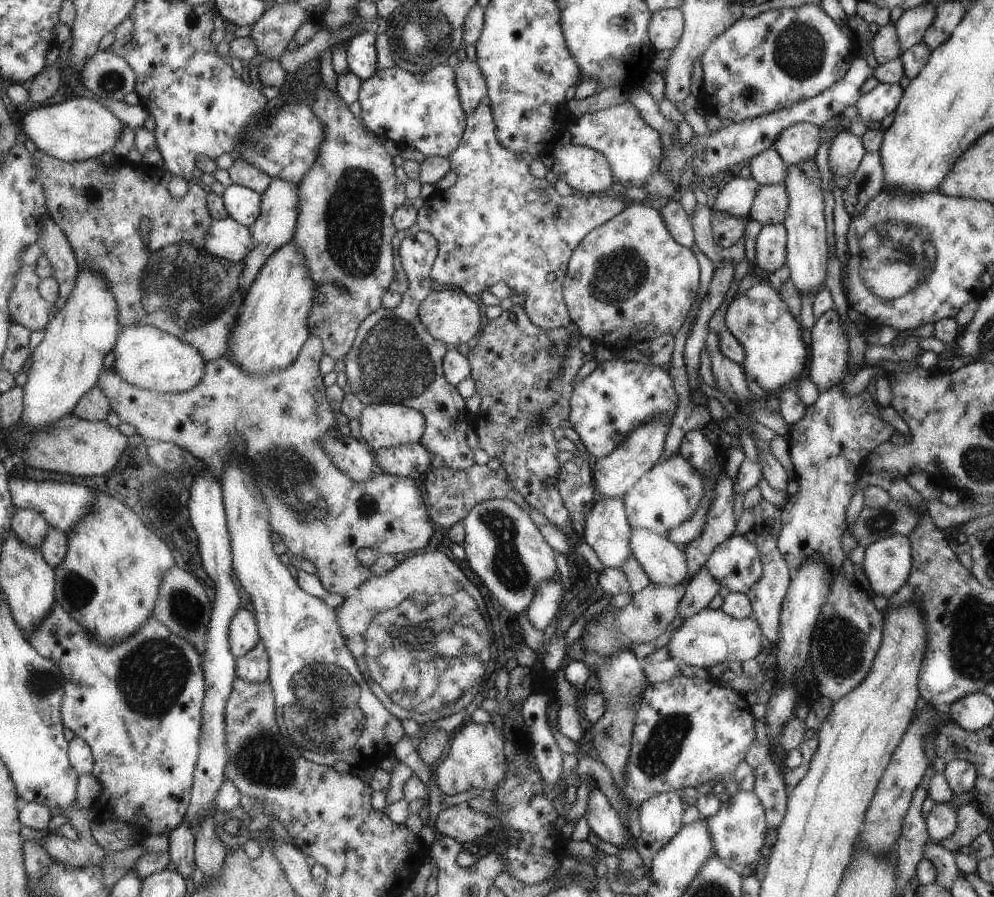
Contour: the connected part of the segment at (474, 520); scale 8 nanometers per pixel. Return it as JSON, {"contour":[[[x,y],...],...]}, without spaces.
{"contour":[[[499,497],[487,499],[476,504],[462,521],[466,526],[465,559],[511,615],[529,608],[542,582],[560,581],[555,562],[555,552],[559,552],[547,544],[529,512],[523,510],[519,503]]]}

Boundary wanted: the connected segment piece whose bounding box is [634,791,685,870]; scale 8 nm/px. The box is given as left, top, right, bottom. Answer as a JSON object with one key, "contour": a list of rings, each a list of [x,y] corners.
{"contour":[[[674,791],[653,795],[637,806],[640,835],[634,839],[634,847],[646,870],[650,867],[654,852],[682,826],[681,815],[684,809],[679,793]]]}

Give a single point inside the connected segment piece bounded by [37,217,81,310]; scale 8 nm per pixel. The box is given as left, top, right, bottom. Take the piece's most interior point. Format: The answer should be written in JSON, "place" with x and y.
{"place":[55,243]}

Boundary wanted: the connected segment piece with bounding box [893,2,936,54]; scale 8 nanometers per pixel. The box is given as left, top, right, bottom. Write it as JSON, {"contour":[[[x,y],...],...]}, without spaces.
{"contour":[[[921,3],[912,9],[904,10],[893,23],[900,46],[900,54],[910,46],[921,43],[928,26],[934,21],[936,6],[931,3]]]}

